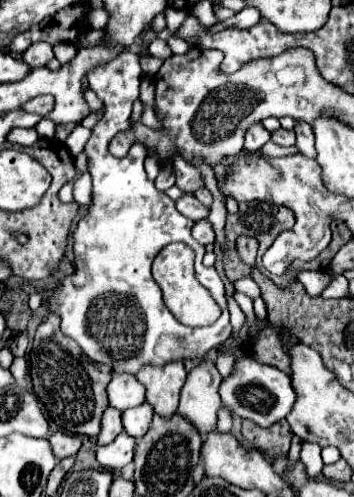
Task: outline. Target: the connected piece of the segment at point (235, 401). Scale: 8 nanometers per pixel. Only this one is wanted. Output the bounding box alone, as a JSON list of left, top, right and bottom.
[219,356,295,428]

